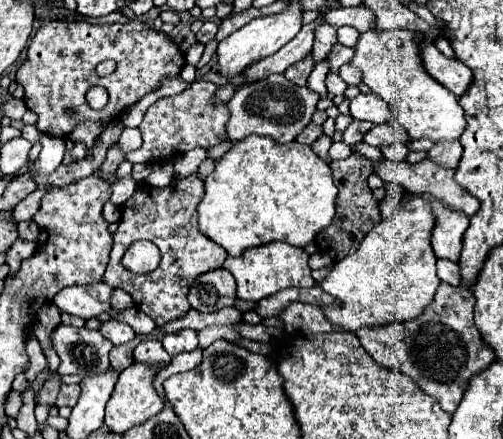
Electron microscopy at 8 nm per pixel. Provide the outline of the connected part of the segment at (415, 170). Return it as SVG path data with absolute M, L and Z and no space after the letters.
M382 158L380 162L372 162L372 168L384 182L396 182L396 184L404 186L408 192L416 192L416 194L428 192L436 200L442 200L444 206L466 212L466 216L472 216L478 210L478 202L454 182L454 170L450 170L446 166L440 166L440 164L436 164L436 162L428 160L428 158L424 158L418 164L408 164L408 162L398 162L396 164L396 162L388 160L388 158Z

